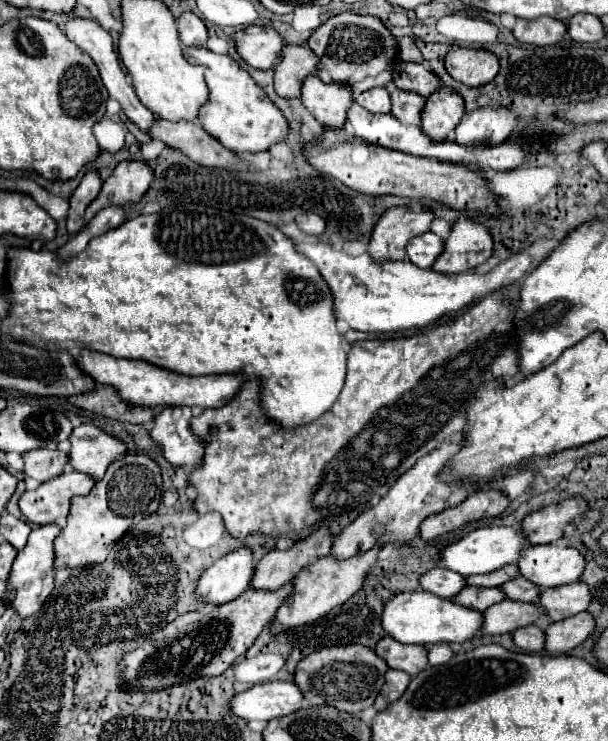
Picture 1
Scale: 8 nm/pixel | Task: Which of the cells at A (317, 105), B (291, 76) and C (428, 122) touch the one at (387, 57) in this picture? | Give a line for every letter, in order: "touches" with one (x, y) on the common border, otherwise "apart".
A: touches (337, 83)
B: touches (317, 57)
C: apart

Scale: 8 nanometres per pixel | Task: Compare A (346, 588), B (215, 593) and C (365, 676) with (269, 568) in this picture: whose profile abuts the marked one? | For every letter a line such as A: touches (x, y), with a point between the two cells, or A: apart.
A: touches (309, 564)
B: touches (252, 573)
C: apart

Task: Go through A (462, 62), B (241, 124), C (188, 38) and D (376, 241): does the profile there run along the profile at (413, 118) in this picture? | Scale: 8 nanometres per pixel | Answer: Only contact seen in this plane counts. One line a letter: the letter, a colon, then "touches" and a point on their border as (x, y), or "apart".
A: apart
B: apart
C: apart
D: apart

